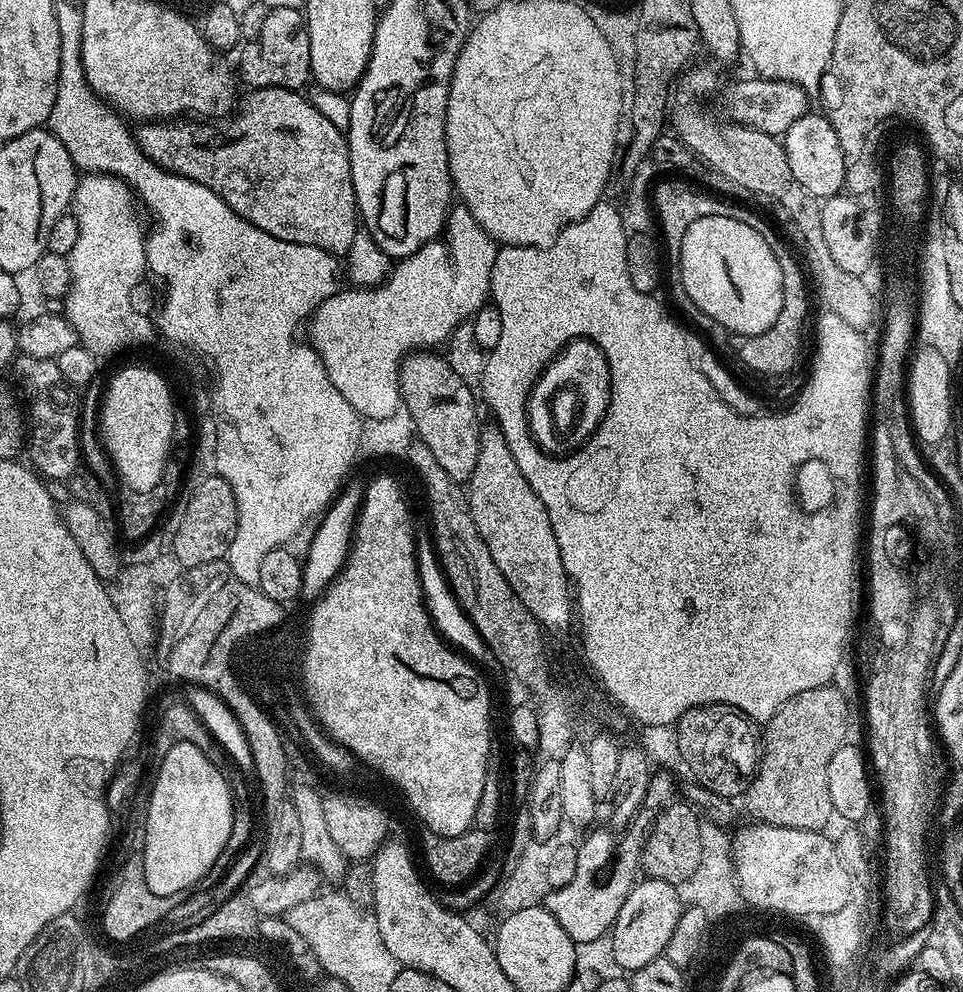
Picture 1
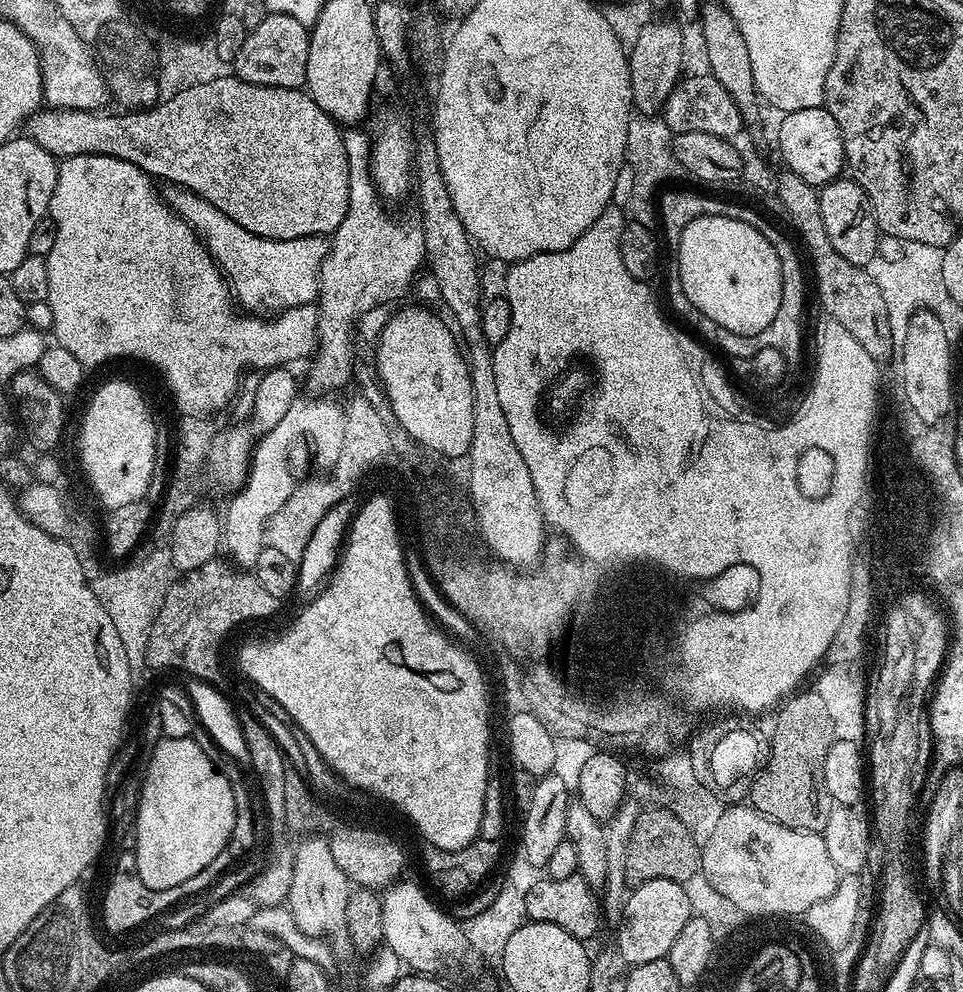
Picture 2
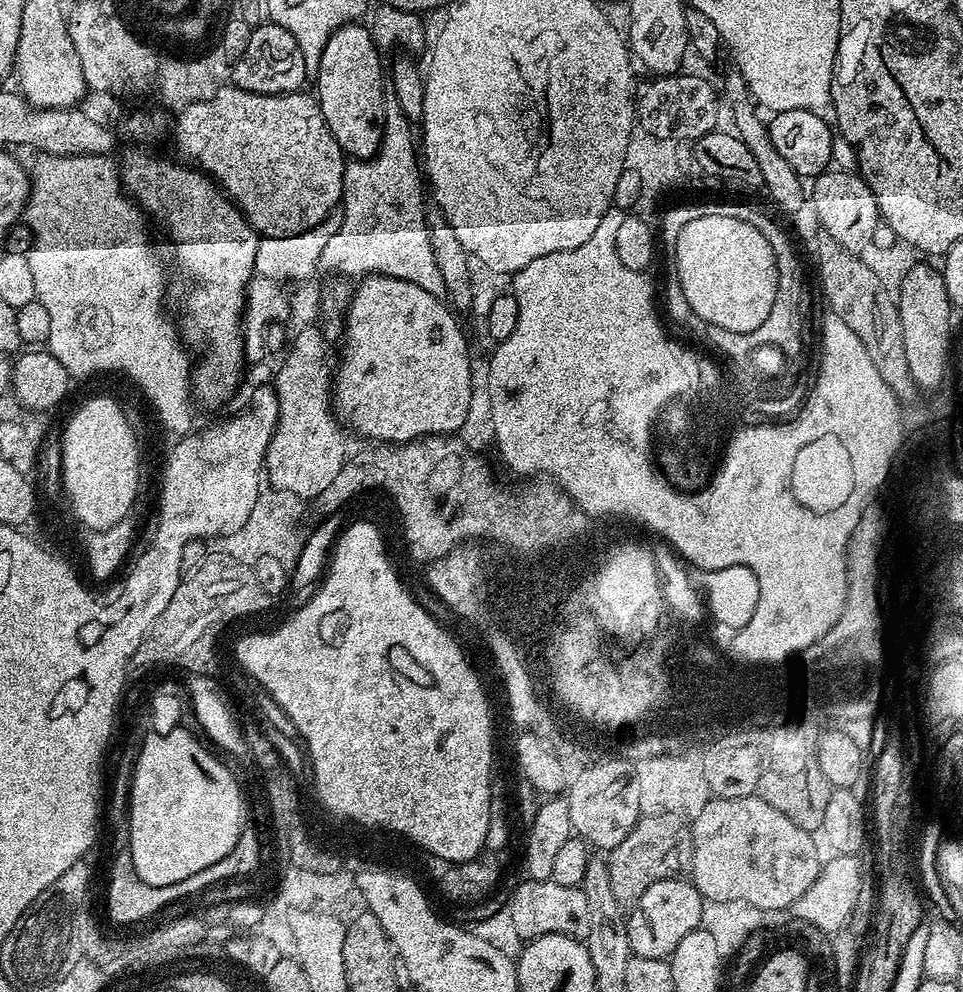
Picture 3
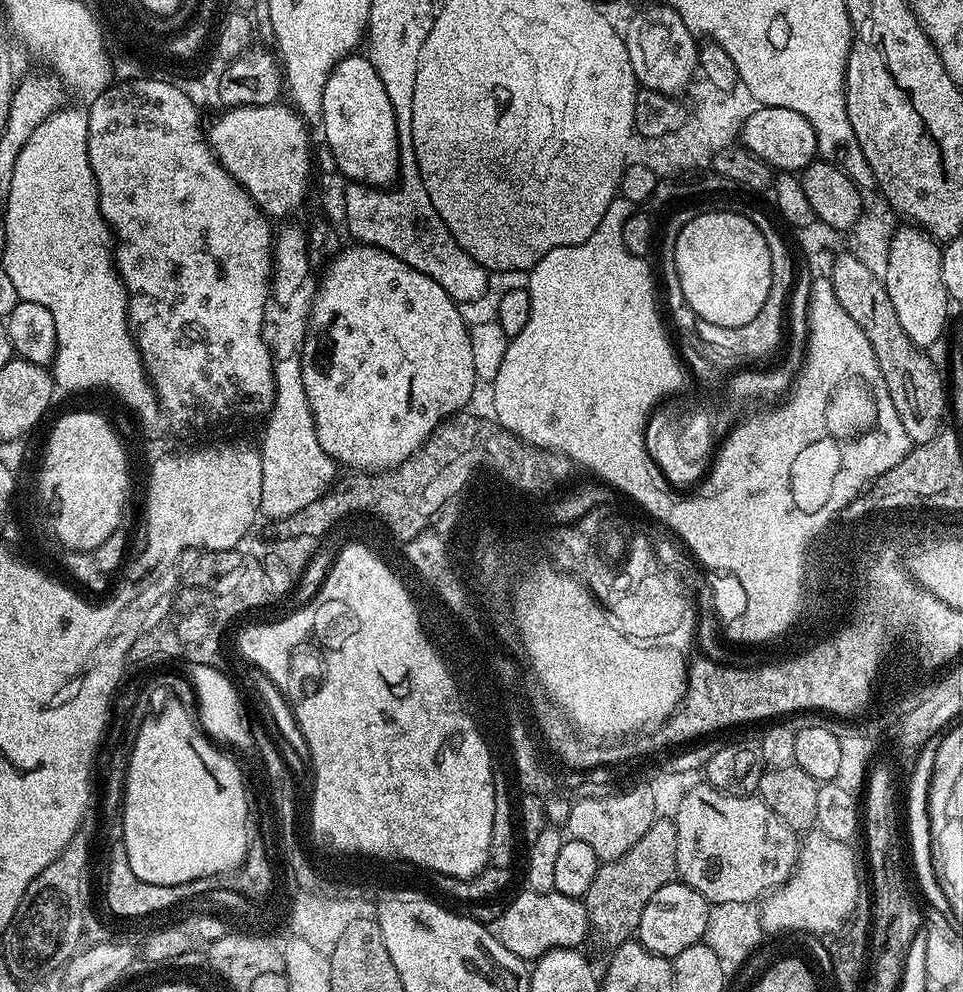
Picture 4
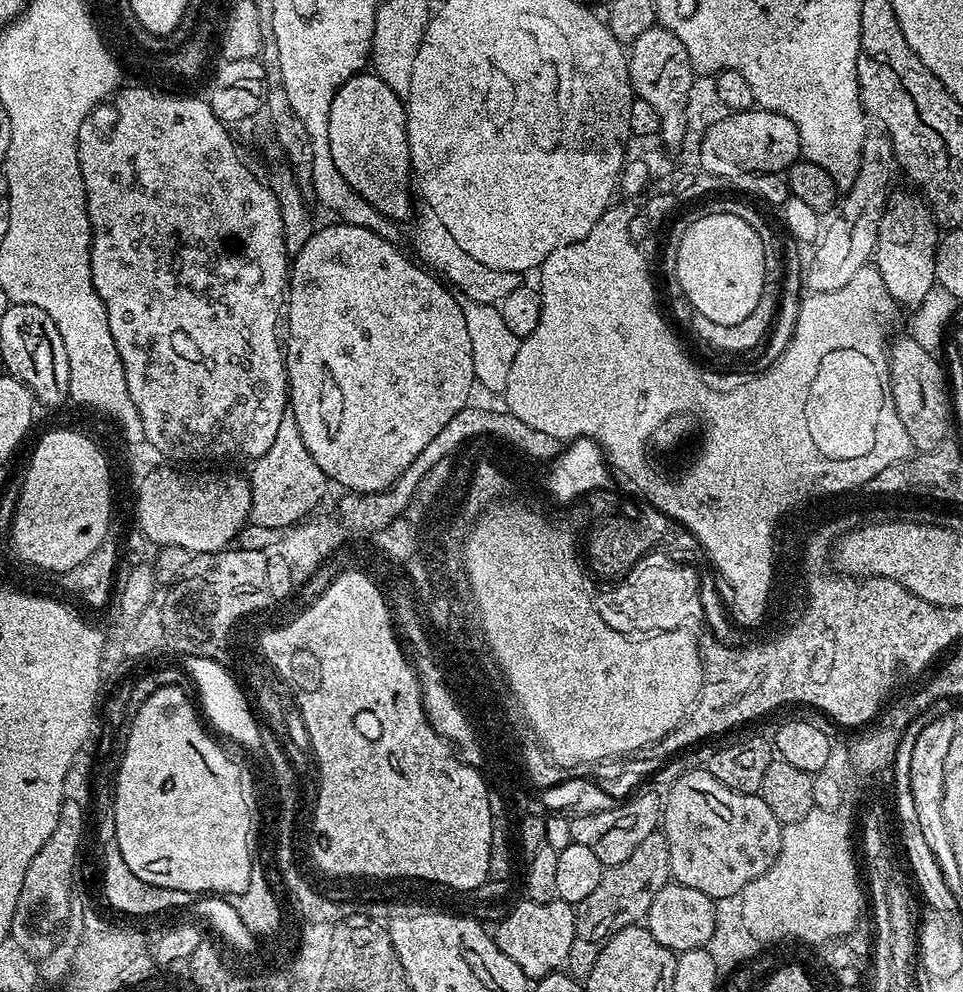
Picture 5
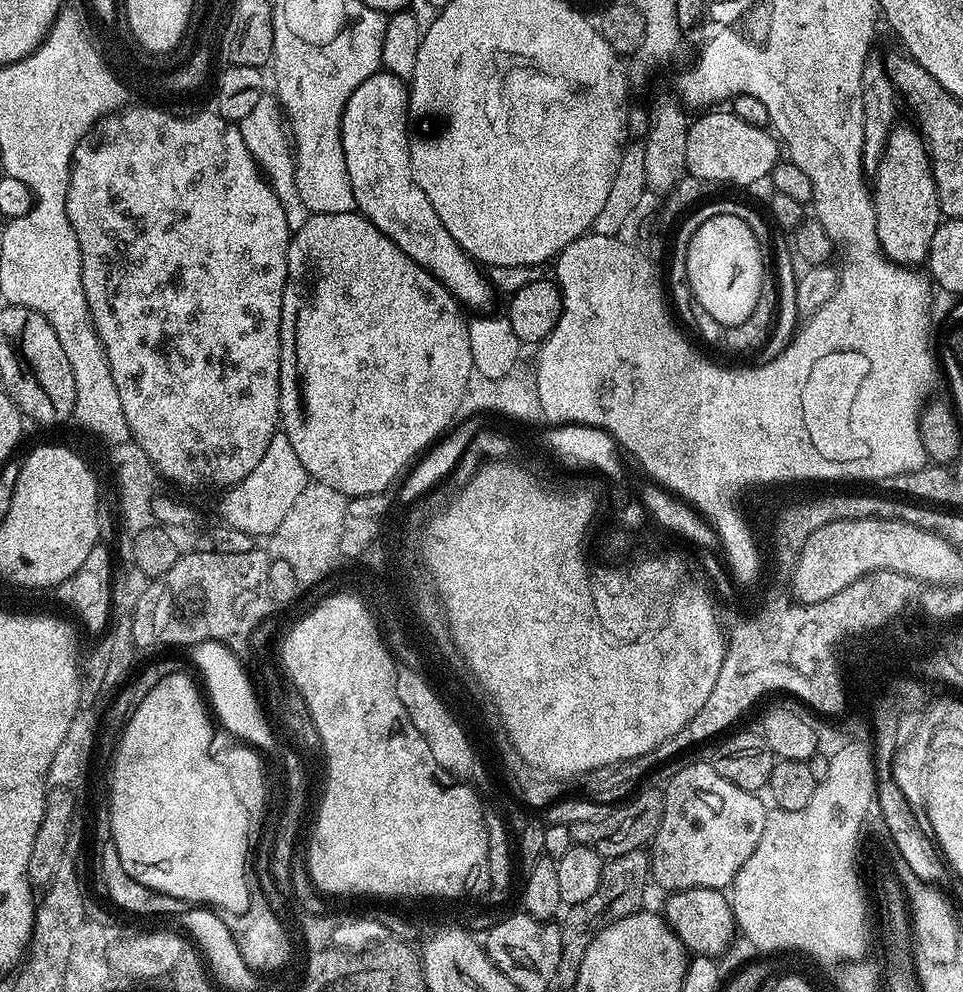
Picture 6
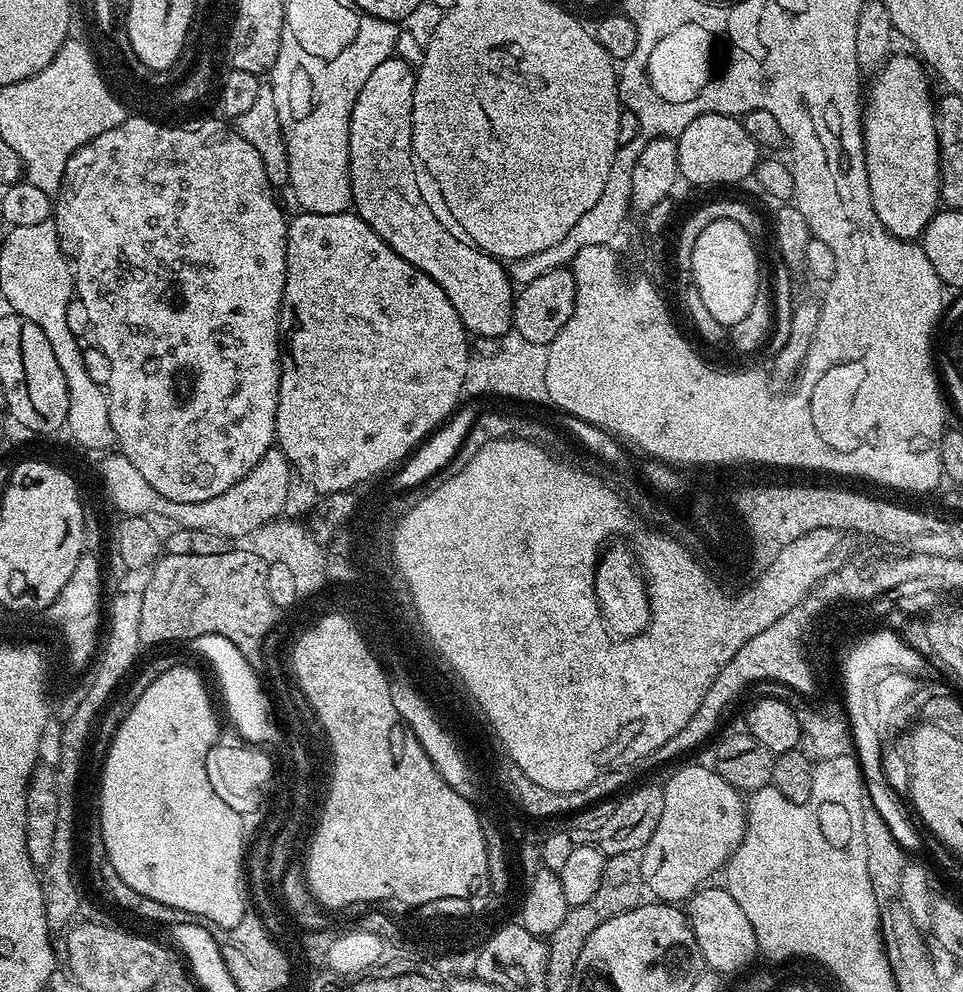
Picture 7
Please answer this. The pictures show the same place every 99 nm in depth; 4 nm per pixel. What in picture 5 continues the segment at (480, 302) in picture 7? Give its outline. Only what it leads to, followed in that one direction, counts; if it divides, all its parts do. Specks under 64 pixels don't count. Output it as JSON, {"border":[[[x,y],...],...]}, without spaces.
{"border":[[[365,70],[358,76],[352,76],[338,90],[338,94],[334,94],[334,102],[330,102],[330,130],[328,131],[330,138],[330,154],[334,158],[334,166],[338,166],[342,178],[346,178],[346,182],[350,182],[350,186],[357,194],[366,202],[370,202],[370,206],[374,206],[374,210],[378,210],[382,215],[387,216],[389,220],[404,222],[404,219],[411,217],[414,212],[412,208],[412,196],[414,200],[414,177],[412,174],[412,159],[410,158],[410,150],[408,149],[408,113],[406,104],[401,97],[394,94],[394,90],[390,90],[390,86],[386,86],[386,82],[382,82],[382,78],[378,78],[371,71]]]}

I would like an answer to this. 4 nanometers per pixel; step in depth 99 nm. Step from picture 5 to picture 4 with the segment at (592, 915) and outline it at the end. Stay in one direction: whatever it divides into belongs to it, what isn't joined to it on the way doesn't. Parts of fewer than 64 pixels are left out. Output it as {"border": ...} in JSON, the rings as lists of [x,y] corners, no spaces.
{"border":[[[657,818],[650,830],[646,830],[646,834],[642,834],[642,838],[638,838],[626,854],[622,854],[622,858],[601,863],[598,874],[594,874],[594,882],[590,882],[590,890],[582,897],[594,940],[596,936],[598,943],[614,950],[624,941],[633,939],[642,910],[646,910],[646,902],[650,902],[662,886],[677,879],[677,866],[678,834],[675,819],[672,818]]]}

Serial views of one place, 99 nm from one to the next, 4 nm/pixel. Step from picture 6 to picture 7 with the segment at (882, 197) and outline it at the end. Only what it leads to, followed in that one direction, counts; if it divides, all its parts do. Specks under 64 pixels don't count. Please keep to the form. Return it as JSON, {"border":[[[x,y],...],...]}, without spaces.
{"border":[[[893,54],[885,59],[882,67],[875,73],[874,79],[876,81],[869,88],[867,85],[866,99],[862,104],[866,178],[870,182],[870,202],[874,202],[874,214],[878,214],[878,222],[882,222],[882,226],[886,226],[886,230],[890,230],[890,234],[910,241],[915,241],[917,238],[923,237],[926,226],[932,221],[932,217],[936,215],[942,204],[940,198],[940,133],[938,131],[938,108],[934,103],[934,96],[932,100],[932,88],[928,85],[927,75],[929,76],[929,73],[926,71],[925,65],[915,55],[899,56],[899,54]]]}

